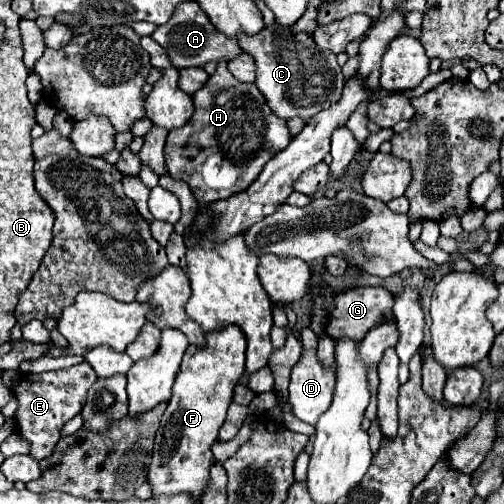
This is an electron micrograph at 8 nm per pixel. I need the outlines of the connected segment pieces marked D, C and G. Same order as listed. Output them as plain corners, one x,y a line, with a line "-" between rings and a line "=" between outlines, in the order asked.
303,349
301,359
293,365
289,383
289,401
293,415
301,421
315,423
333,399
335,369
323,365
315,349
=
273,23
255,37
237,37
241,49
255,59
257,79
255,85
265,95
269,107
281,119
301,117
309,121
319,111
327,109
341,97
343,73
337,57
315,45
309,33
293,33
293,27
=
355,287
347,289
343,293
337,293
337,301
333,303
333,317
329,317
329,337
351,337
355,341
361,341
365,333
385,321
391,321
393,317
393,295
383,287

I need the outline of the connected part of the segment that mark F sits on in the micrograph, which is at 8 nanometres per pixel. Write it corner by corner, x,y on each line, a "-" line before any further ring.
237,325
221,329
217,333
205,333
205,345
189,345
183,357
181,369
173,385
173,397
161,417
161,427
155,437
153,461
149,467
149,483
153,495
177,495
191,493
201,497
209,483
211,445
217,441
219,427
225,421
227,407
231,403
233,387
245,369
245,335

